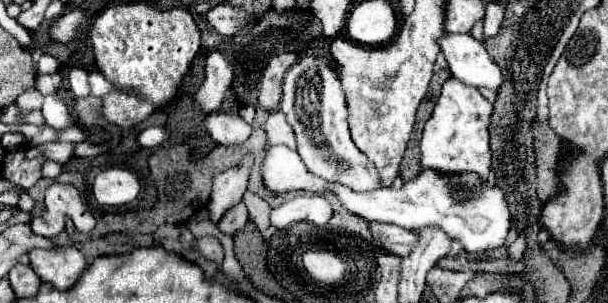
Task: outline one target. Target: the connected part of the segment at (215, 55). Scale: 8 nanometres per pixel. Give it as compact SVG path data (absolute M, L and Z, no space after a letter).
M209 50L207 60L205 60L205 82L195 94L195 102L201 106L205 112L215 112L221 106L225 90L231 86L233 80L233 68L227 62L225 54L221 50Z

